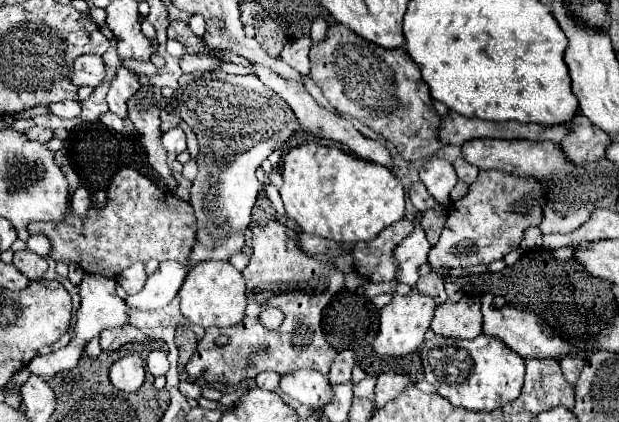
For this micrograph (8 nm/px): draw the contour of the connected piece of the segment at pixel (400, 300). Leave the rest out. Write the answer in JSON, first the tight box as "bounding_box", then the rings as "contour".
{"bounding_box":[374,289,434,357],"contour":[[[412,289],[408,295],[394,295],[394,299],[380,309],[380,333],[374,341],[374,351],[382,357],[402,357],[404,353],[414,353],[424,343],[424,333],[428,331],[434,317],[434,299]]]}

